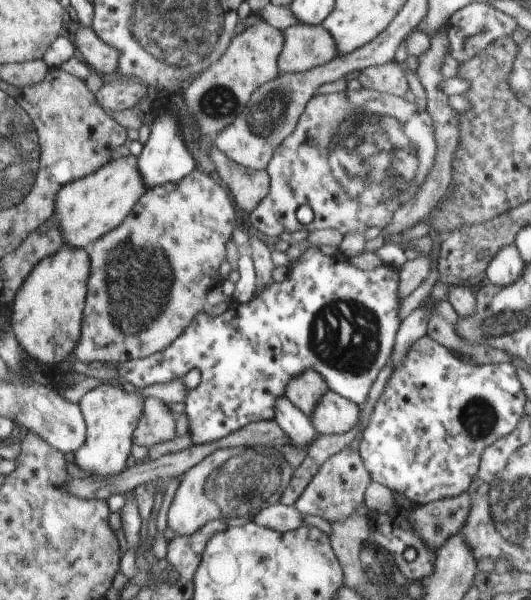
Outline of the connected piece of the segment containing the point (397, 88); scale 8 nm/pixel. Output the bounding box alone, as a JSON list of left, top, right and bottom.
[357,60,408,97]

